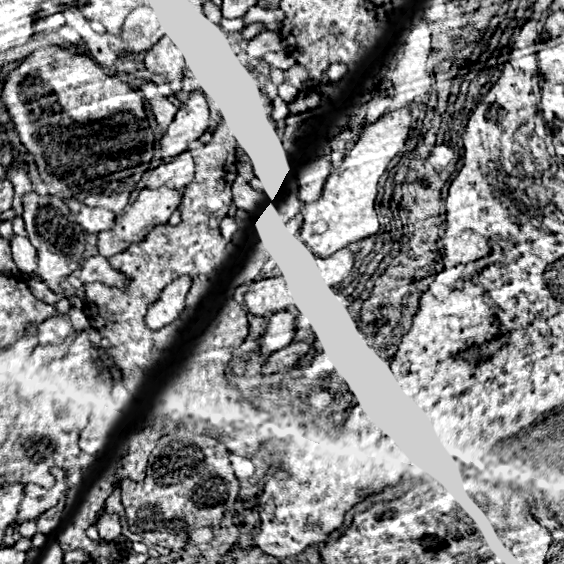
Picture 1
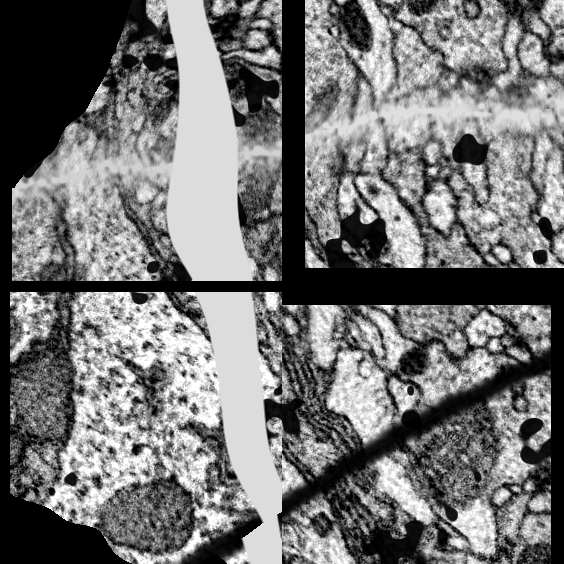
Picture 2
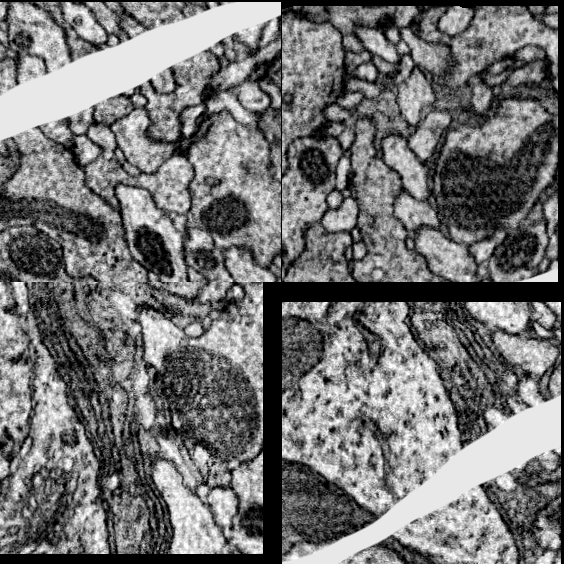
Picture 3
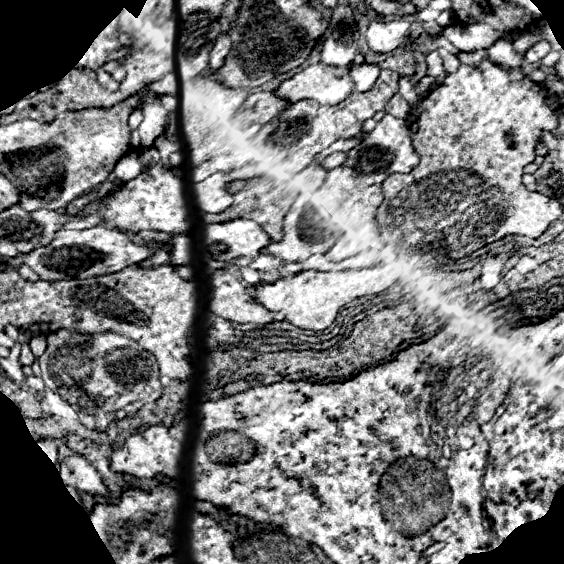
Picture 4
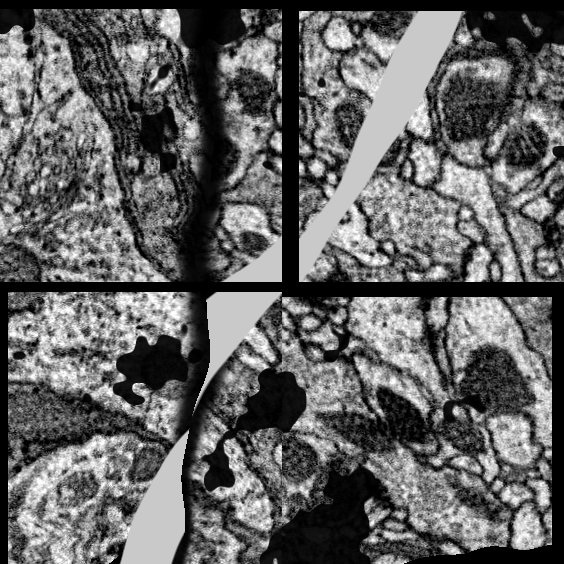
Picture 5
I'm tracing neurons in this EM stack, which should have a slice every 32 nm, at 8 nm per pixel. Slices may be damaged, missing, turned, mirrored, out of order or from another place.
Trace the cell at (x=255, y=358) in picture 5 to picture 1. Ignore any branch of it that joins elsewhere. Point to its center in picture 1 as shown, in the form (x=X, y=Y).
(x=283, y=360)

